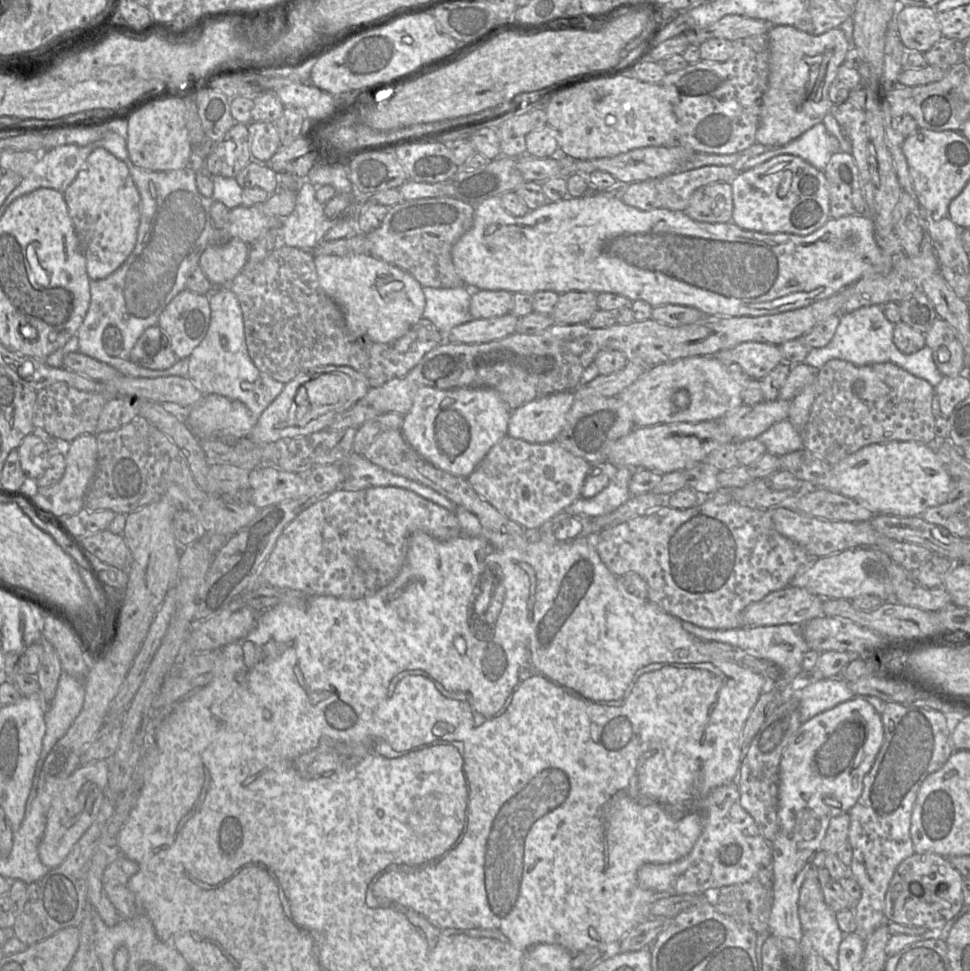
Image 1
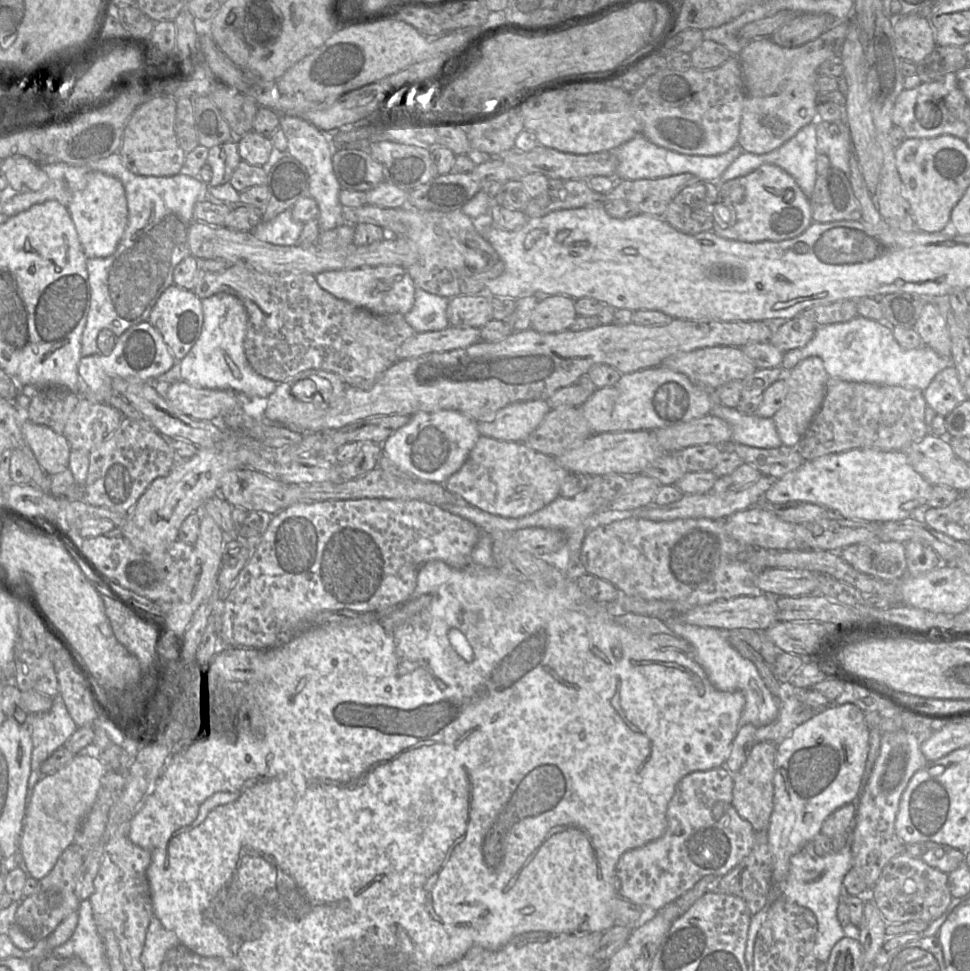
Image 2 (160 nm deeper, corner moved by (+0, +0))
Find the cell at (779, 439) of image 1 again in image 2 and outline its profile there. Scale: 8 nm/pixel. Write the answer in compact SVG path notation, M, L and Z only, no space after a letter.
M714 404L709 414L725 420L731 426L733 442L769 449L783 445L772 417L743 414L736 408L722 404Z

